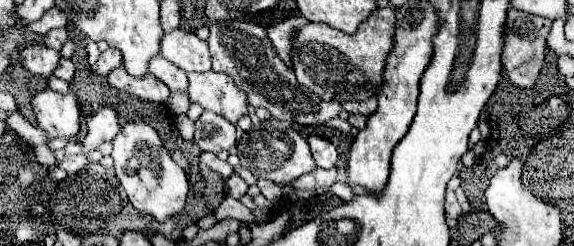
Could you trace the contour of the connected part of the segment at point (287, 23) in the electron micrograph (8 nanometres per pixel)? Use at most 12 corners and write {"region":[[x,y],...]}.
{"region":[[302,16],[268,28],[278,56],[290,64],[294,28],[308,24]]}

